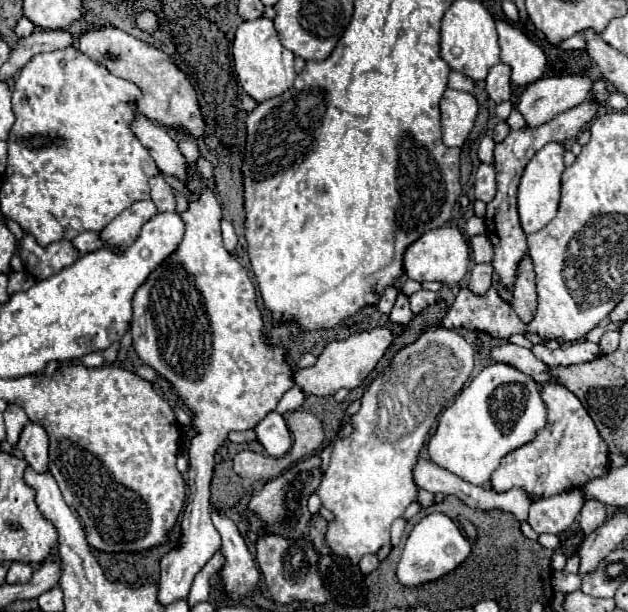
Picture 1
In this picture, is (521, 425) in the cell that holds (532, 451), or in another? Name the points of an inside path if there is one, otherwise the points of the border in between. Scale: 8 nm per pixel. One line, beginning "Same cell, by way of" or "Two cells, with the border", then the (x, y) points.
Two cells, with the border (505, 456), (519, 448), (519, 446), (531, 442), (535, 438), (536, 433), (545, 427), (547, 414)

